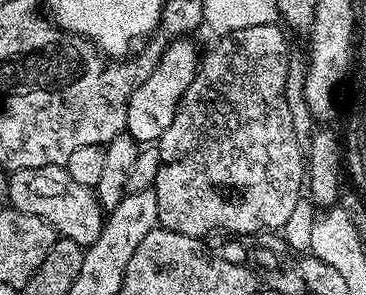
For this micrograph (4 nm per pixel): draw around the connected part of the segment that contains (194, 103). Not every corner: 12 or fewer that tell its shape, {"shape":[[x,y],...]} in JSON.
{"shape":[[280,23],[224,33],[156,141],[160,227],[281,230],[307,156]]}

